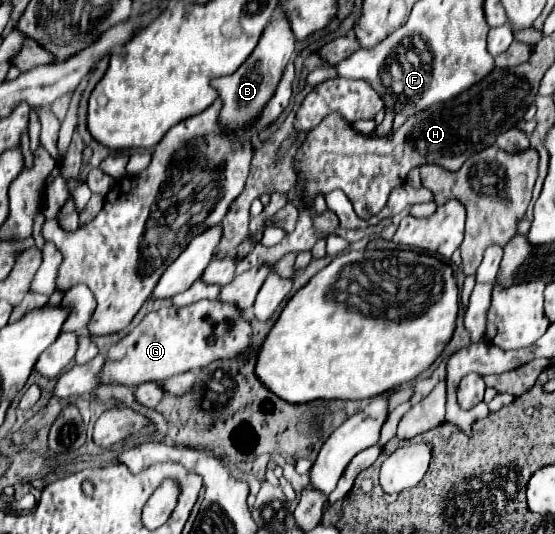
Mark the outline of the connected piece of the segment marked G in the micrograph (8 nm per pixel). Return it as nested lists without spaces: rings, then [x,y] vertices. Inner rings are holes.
[[[198,301],[188,307],[162,307],[148,313],[138,327],[114,343],[106,351],[98,385],[136,387],[148,381],[164,381],[168,377],[198,371],[216,359],[242,355],[252,339],[250,323],[234,305],[222,301]]]

